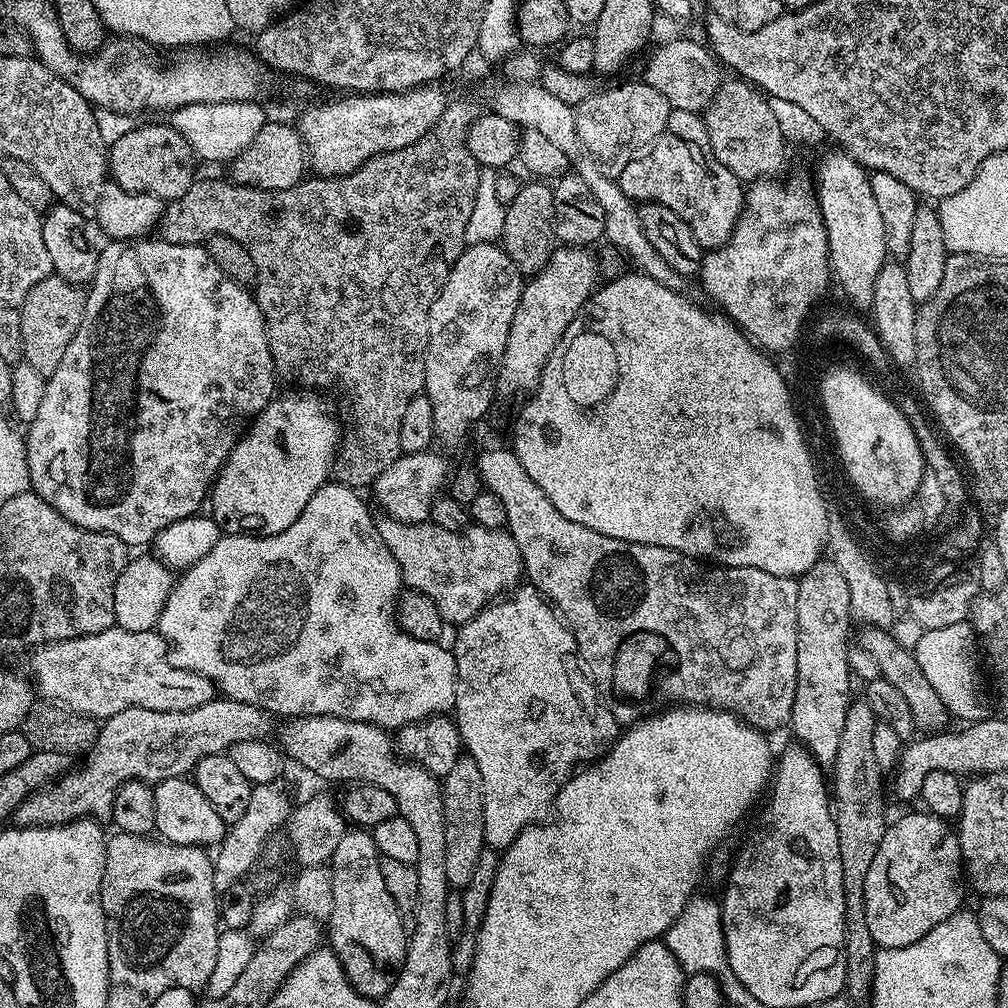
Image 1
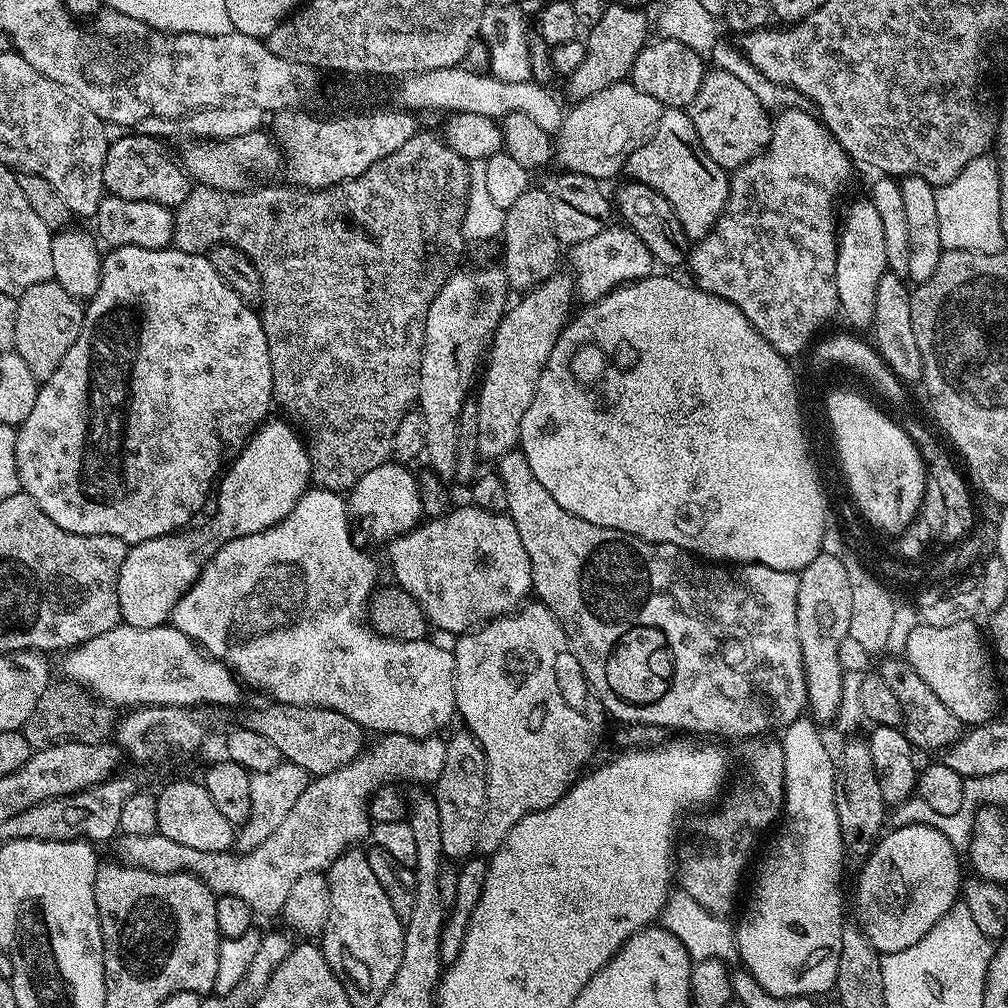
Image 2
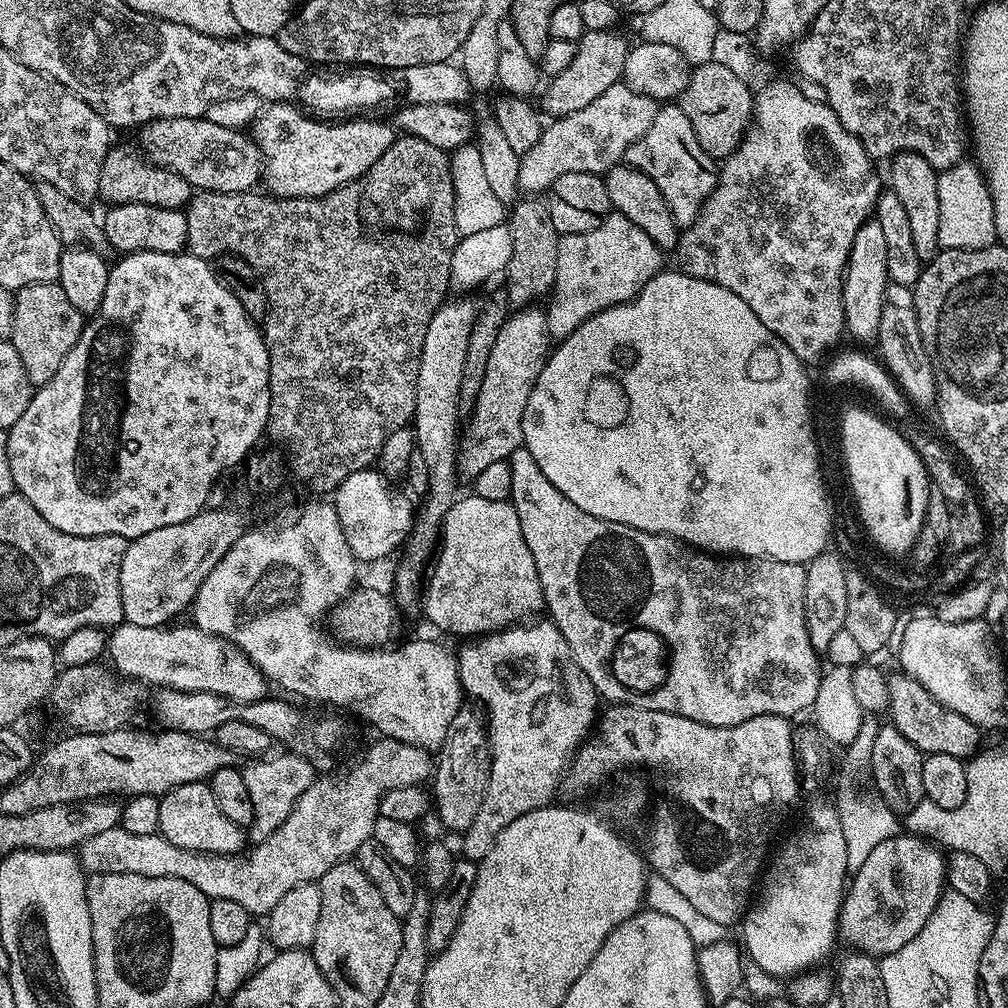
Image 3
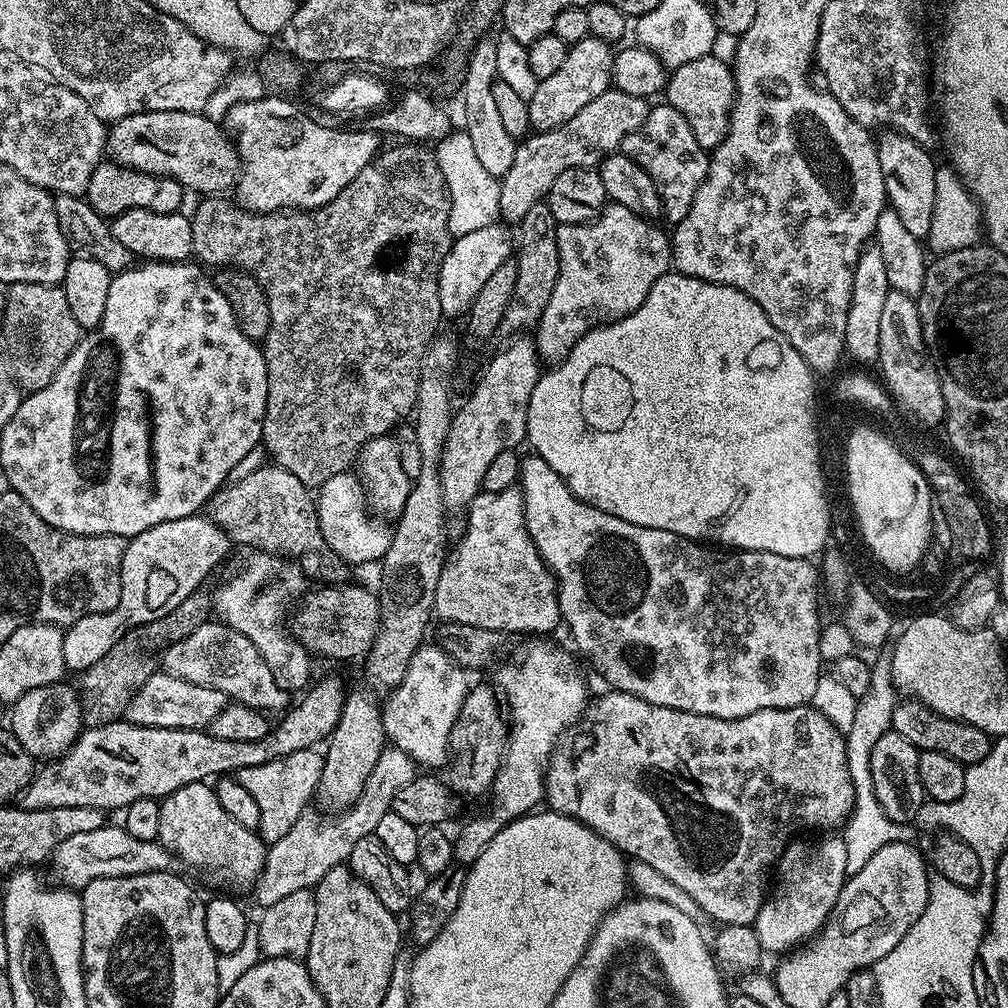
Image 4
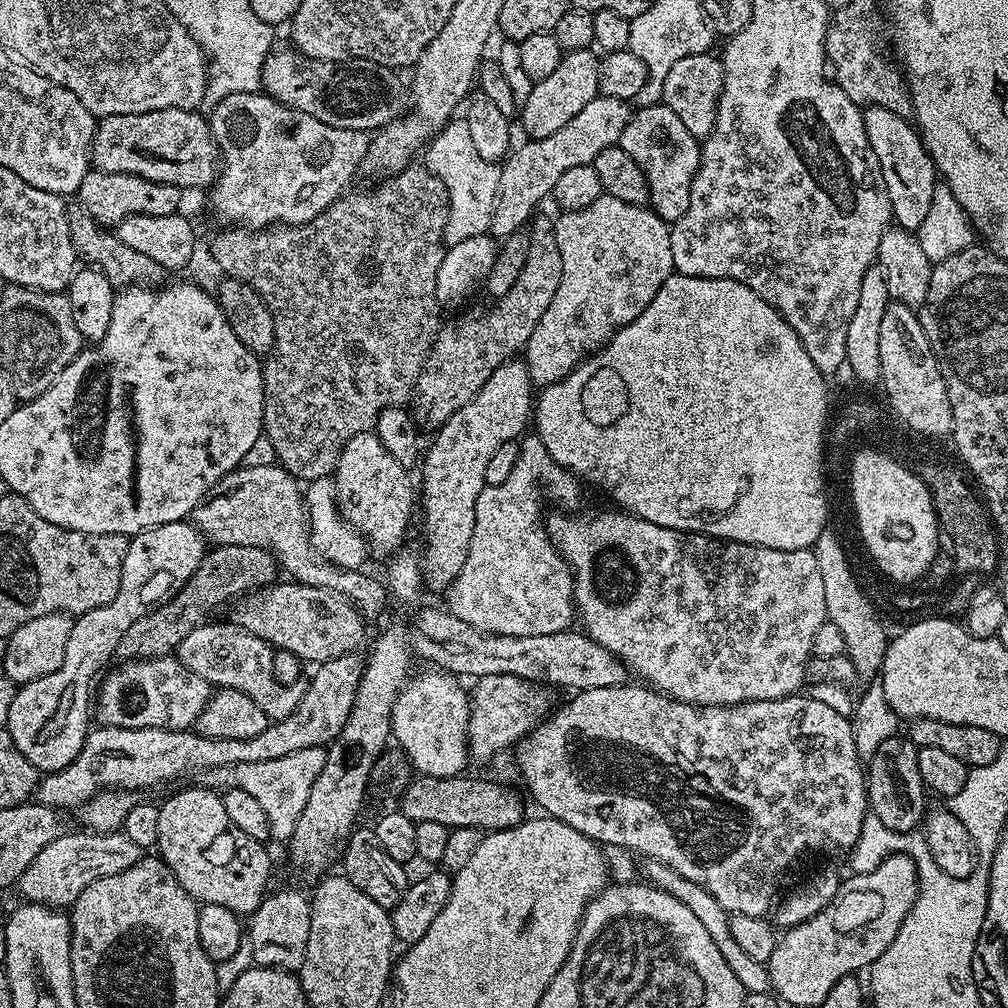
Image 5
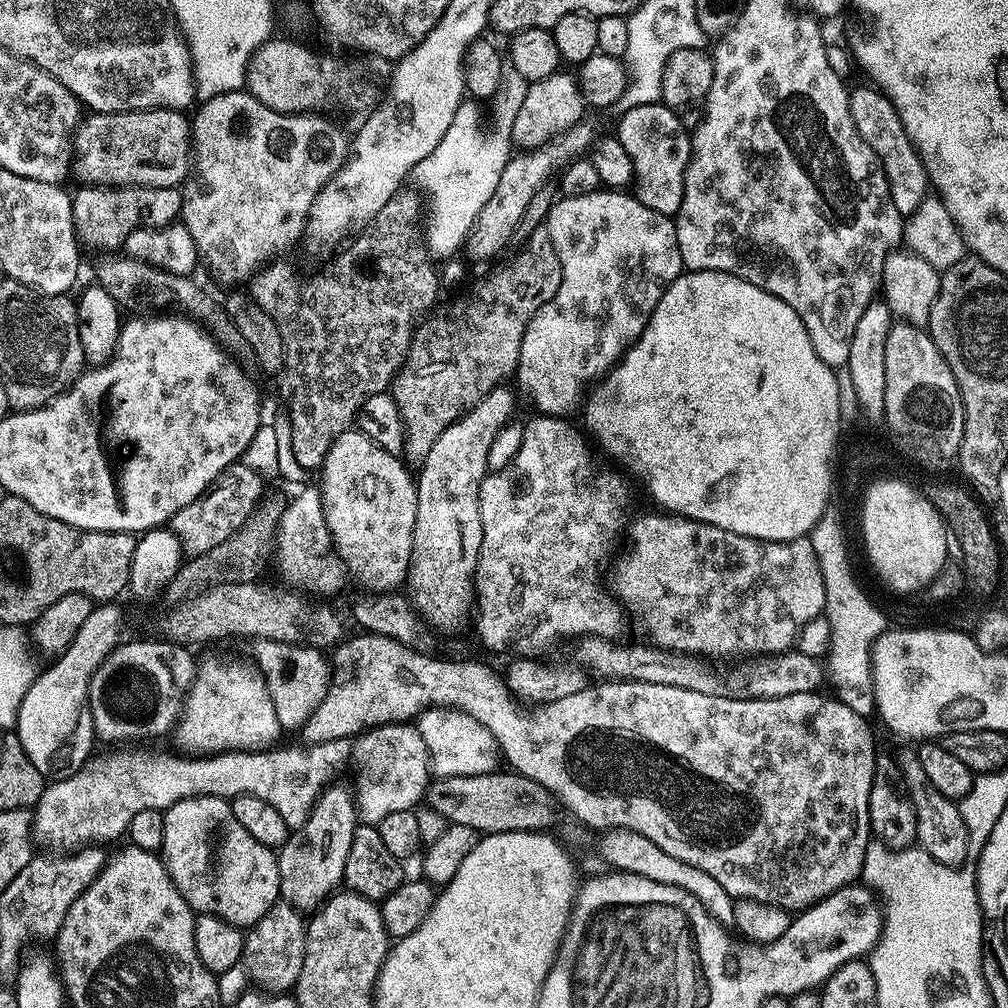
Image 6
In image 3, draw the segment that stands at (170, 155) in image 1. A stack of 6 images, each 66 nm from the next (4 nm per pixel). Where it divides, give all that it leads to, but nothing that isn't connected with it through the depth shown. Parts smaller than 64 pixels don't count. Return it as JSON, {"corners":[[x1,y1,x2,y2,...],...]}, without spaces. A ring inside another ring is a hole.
{"corners":[[109,147,106,158,102,162,102,174,98,178,99,199,105,200,105,205,108,206,145,204,146,206,183,209,194,195,190,182,186,182,186,178,182,178,170,170,159,168,151,160,141,155,135,147,132,148]]}

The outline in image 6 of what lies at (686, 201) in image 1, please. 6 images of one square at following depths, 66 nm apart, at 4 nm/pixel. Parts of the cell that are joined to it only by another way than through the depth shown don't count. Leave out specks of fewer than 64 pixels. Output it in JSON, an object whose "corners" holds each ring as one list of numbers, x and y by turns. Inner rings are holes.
{"corners":[[662,102,634,106,619,117,618,135,626,154,630,154,630,162,634,162,634,195,642,202,642,206,650,206,650,210,658,210,658,214,675,217,676,211,682,206,682,192,686,168,692,157,692,137,689,129,684,129,681,117,672,108]]}

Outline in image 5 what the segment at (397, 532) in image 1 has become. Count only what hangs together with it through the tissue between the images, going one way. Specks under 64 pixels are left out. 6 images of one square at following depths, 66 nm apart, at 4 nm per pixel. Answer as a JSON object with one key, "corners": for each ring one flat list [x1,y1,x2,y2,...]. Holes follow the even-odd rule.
{"corners":[[528,435,523,437,525,440,519,441,518,462,514,462,514,470,510,470,506,482,498,482,498,486,485,486,482,494,476,496,474,538,470,538,466,566,462,566,458,578,454,578,454,582,446,590,448,611,462,618,462,622,470,622,470,626,489,632,490,635,554,635,555,632,571,629,574,624,572,570,556,549,548,536,547,527,542,523,540,488,550,499,565,500,572,504,579,498,582,484,561,464,556,464,554,458,550,458,539,436]]}

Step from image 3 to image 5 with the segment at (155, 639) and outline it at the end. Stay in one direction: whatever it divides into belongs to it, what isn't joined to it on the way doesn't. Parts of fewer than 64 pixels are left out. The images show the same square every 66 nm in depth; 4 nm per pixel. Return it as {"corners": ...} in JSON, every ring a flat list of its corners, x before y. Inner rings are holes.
{"corners":[[205,622,182,639,178,658,198,678,206,678,217,689,238,690,255,704,264,704,264,662,270,657,270,645,235,622,212,623]]}

